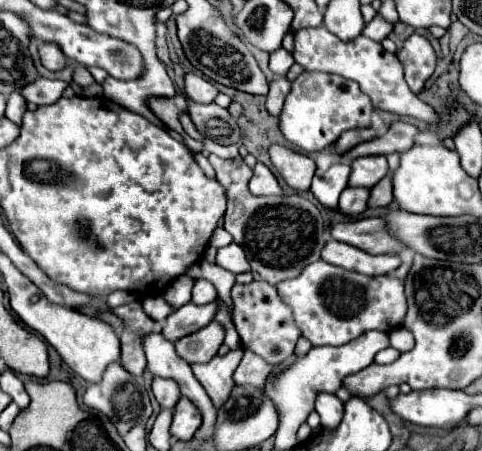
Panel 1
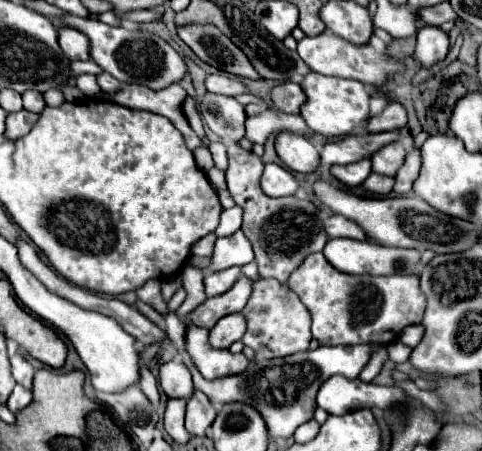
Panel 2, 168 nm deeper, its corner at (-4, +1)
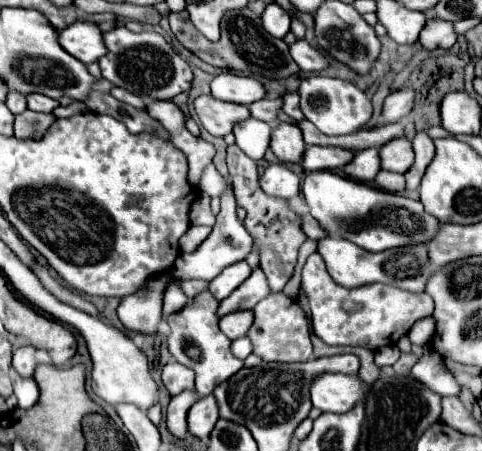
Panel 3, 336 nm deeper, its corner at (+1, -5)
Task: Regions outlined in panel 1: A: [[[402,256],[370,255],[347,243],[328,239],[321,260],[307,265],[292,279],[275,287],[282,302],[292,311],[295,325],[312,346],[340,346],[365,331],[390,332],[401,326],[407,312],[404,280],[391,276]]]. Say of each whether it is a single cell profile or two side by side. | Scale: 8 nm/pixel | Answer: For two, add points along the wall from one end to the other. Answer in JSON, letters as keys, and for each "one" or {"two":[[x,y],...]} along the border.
{"A":{"two":[[321,260],[323,259],[336,266],[368,275],[387,274],[390,276]]}}

